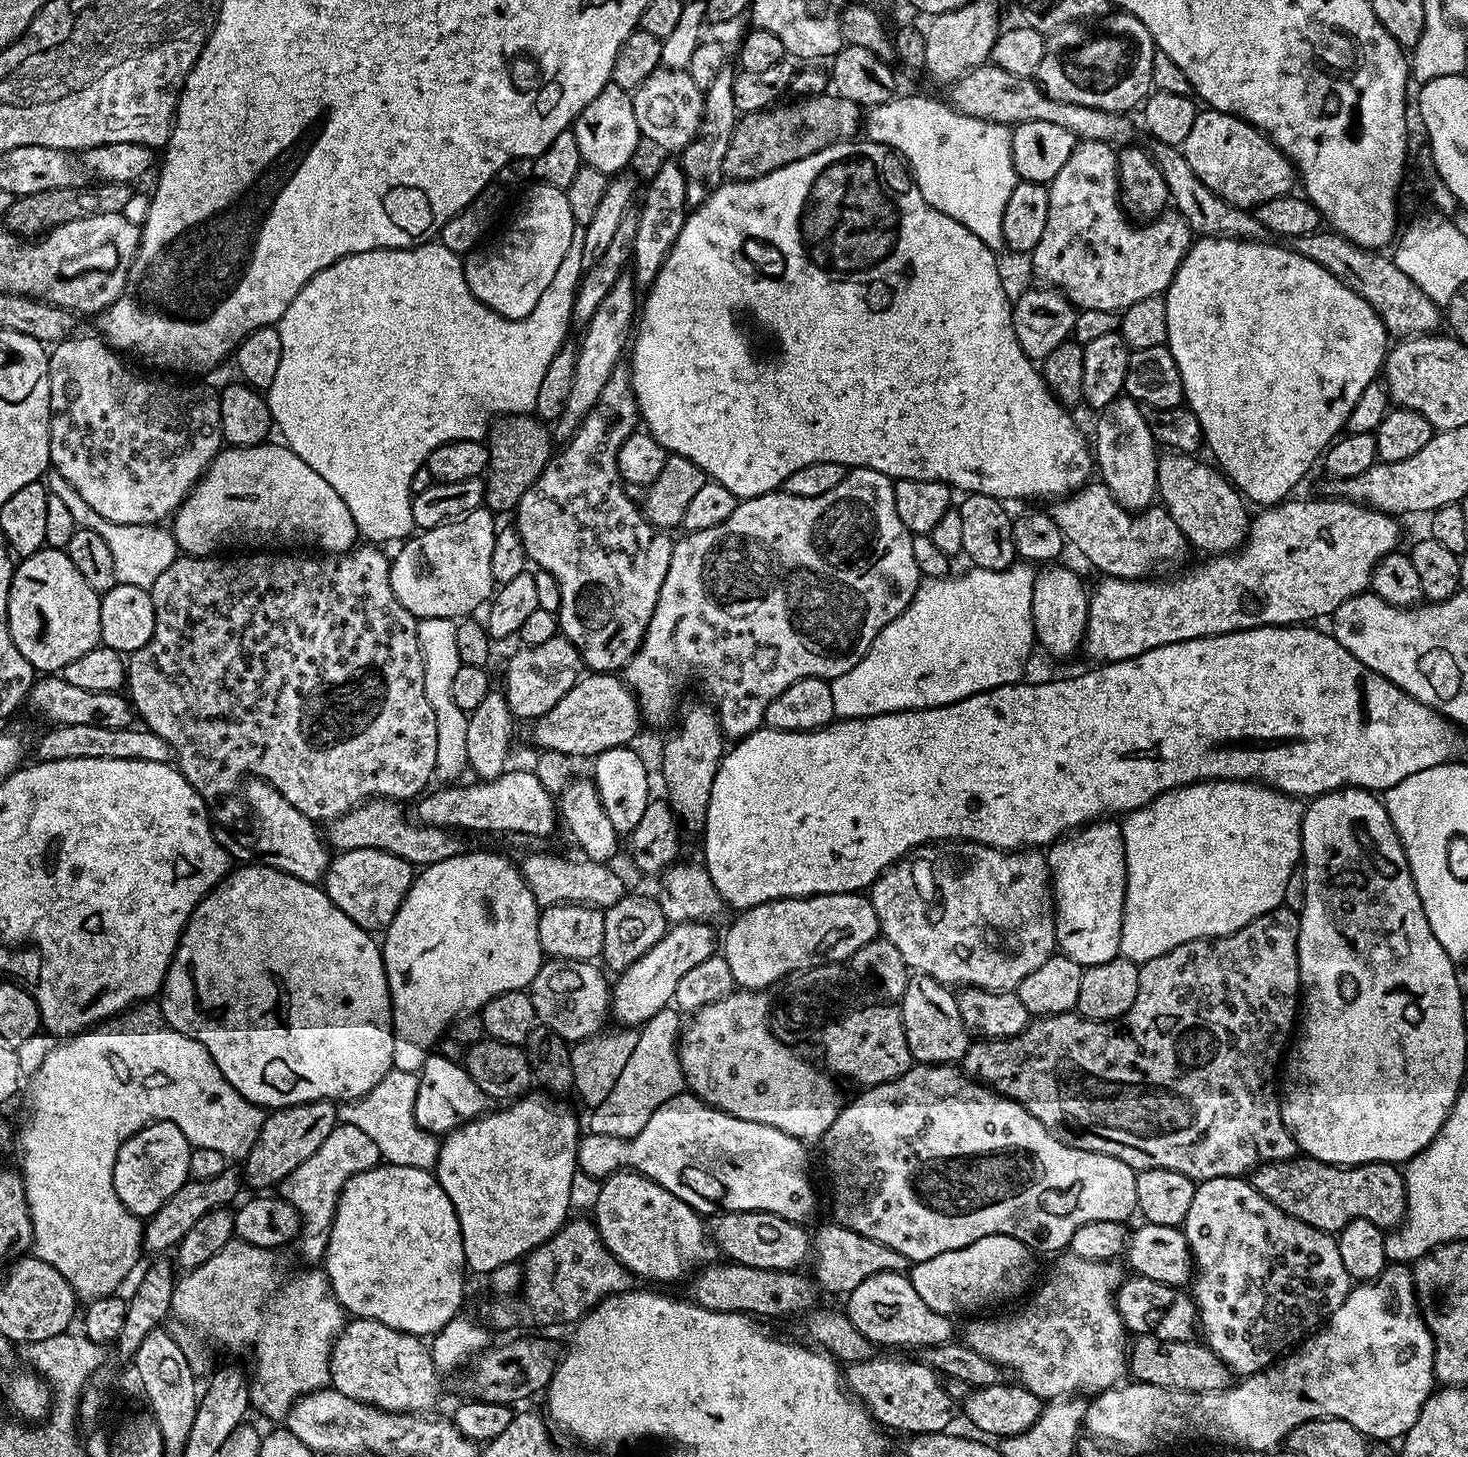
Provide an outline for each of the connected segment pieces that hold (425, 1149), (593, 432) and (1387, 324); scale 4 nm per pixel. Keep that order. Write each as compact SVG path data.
M393 1067L384 1073L382 1082L378 1082L370 1094L362 1094L362 1098L347 1101L343 1105L342 1120L350 1126L358 1126L358 1130L363 1130L375 1142L381 1161L398 1166L414 1166L418 1170L432 1170L436 1167L440 1153L440 1140L426 1129L420 1128L415 1121L412 1107L418 1086L417 1073Z
M617 366L614 372L610 374L610 382L606 382L602 394L598 394L598 402L590 410L590 414L586 414L586 418L576 428L576 433L574 433L571 440L561 447L564 449L561 452L559 449L549 460L542 470L542 474L534 482L534 486L530 486L530 490L526 490L526 494L522 494L522 502L518 502L514 513L514 519L516 519L514 527L516 533L522 538L522 546L526 550L529 561L533 565L537 564L538 567L542 568L540 570L553 577L555 582L559 584L561 604L557 611L557 617L561 635L564 635L579 650L583 665L589 671L594 672L615 673L627 667L627 664L633 658L633 654L640 648L641 639L657 605L658 594L661 592L662 582L665 581L666 572L670 566L673 539L669 539L667 537L669 535L663 529L653 527L645 518L641 507L637 503L635 505L633 500L624 493L626 485L621 480L620 471L618 470L618 450L622 446L622 442L626 442L626 438L630 438L630 434L637 431L639 420L640 407L636 404L636 395L632 389L632 378L629 369L624 366Z
M1321 230L1312 236L1298 236L1290 242L1291 251L1309 256L1318 266L1330 270L1334 278L1338 278L1347 288L1354 290L1382 318L1385 329L1393 337L1407 338L1432 334L1442 324L1442 312L1434 301L1426 296L1406 276L1398 270L1392 258L1384 254L1377 254L1367 248L1359 248L1352 244L1345 236L1339 236L1331 230Z

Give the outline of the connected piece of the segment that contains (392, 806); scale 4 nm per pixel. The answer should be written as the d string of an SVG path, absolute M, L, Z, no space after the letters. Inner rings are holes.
M383 798L366 800L357 808L351 808L345 816L340 816L327 825L327 843L336 852L362 850L363 848L386 850L414 866L427 866L434 862L449 860L451 856L458 856L465 851L466 844L456 837L459 835L455 831L426 826L410 816L408 820L407 814L400 808L403 807L395 800Z

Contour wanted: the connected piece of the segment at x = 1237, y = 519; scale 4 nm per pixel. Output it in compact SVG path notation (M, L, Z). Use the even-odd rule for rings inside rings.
M1171 450L1165 451L1157 459L1159 503L1168 511L1170 518L1174 518L1178 530L1182 530L1193 549L1201 548L1204 554L1231 554L1244 543L1248 535L1249 505L1223 471L1217 470L1211 463L1203 464L1196 459L1200 458Z

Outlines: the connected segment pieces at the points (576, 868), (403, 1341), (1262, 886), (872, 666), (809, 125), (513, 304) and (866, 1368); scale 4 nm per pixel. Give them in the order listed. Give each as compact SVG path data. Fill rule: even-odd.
M532 852L524 861L519 861L520 875L541 909L555 904L589 904L592 908L603 910L614 906L614 902L626 895L624 880L612 866L587 858L579 859L567 860L552 852Z
M349 1319L332 1344L328 1365L331 1387L383 1412L428 1414L440 1400L441 1373L432 1360L431 1347L421 1337L382 1326L382 1322Z
M1201 780L1198 784L1187 784L1184 788L1175 788L1154 797L1149 804L1138 810L1127 813L1123 817L1124 845L1126 846L1126 866L1128 867L1128 885L1124 899L1124 917L1122 918L1122 934L1120 935L1120 956L1125 960L1133 960L1142 965L1150 962L1150 958L1158 958L1174 946L1182 946L1191 940L1211 940L1214 936L1229 936L1232 932L1242 930L1254 918L1266 914L1270 910L1281 907L1286 894L1286 882L1290 882L1290 874L1297 871L1301 863L1300 835L1302 834L1302 818L1305 805L1295 796L1286 796L1275 788L1267 787L1250 780Z
M1017 562L1006 570L986 570L975 566L969 567L969 569L965 576L954 577L955 575L953 575L951 578L943 580L921 579L910 606L906 606L906 610L902 610L902 614L898 614L898 618L894 618L894 622L890 622L883 628L878 634L878 638L874 638L870 650L849 672L831 681L832 693L834 694L834 710L837 717L846 720L860 720L863 716L881 716L887 712L911 712L913 708L941 708L947 704L970 698L979 692L989 692L990 689L1003 684L1021 683L1023 676L1020 675L1024 672L1024 663L1027 662L1032 648L1034 649L1032 595L1034 594L1036 572L1024 562Z
M833 92L816 93L814 96L794 100L792 104L782 105L743 113L737 119L722 162L725 179L734 181L764 177L791 162L801 161L828 145L855 139L862 128L864 114L861 105Z
M536 182L528 190L520 213L501 234L500 241L485 256L476 250L464 260L464 277L474 298L508 320L526 318L526 314L538 306L542 290L550 286L578 230L574 214L570 214L570 202L565 189Z
M873 1354L868 1360L853 1360L843 1369L842 1379L851 1395L867 1408L873 1420L885 1429L893 1428L903 1434L946 1432L953 1426L954 1402L946 1394L939 1372L919 1358L903 1360L900 1354Z

